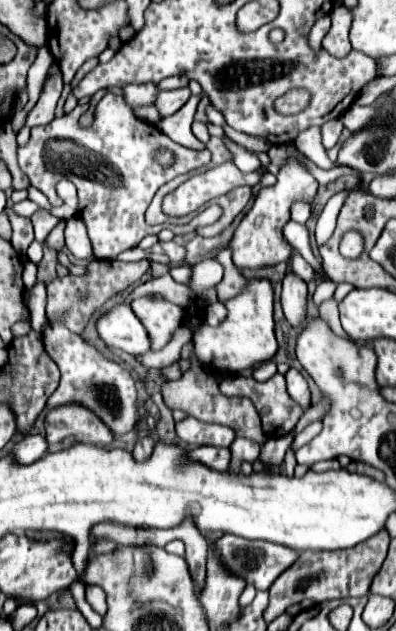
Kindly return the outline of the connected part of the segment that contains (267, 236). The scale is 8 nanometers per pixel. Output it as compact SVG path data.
M294 161L284 165L276 177L278 177L276 185L260 189L252 209L244 215L232 241L228 243L228 247L232 247L232 259L236 267L256 269L290 259L290 245L282 237L282 227L290 221L290 207L294 203L304 201L310 205L314 201L314 195L318 191L318 181L302 165Z

